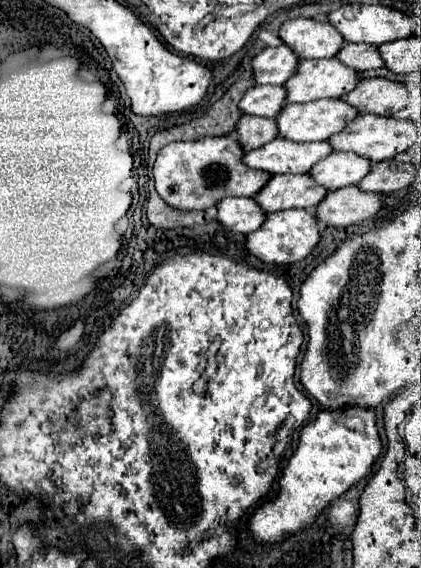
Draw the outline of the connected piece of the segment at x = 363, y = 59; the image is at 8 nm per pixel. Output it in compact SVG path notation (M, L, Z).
M344 44L340 48L340 52L336 54L336 58L356 72L374 70L374 68L384 66L384 62L378 54L378 48L370 46L370 44Z

